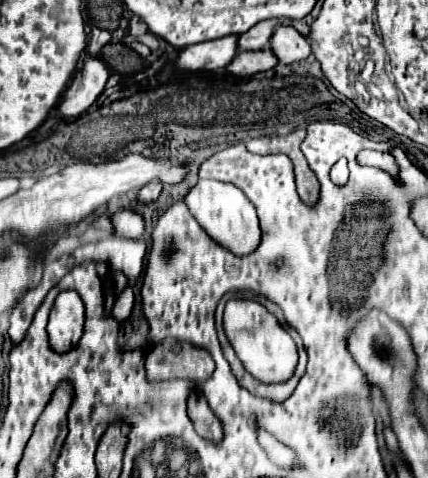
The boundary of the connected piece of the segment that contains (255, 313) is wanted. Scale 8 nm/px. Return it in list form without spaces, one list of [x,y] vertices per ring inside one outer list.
[[[230,300],[224,310],[224,332],[244,368],[264,384],[286,382],[298,364],[298,350],[284,326],[254,300]]]

